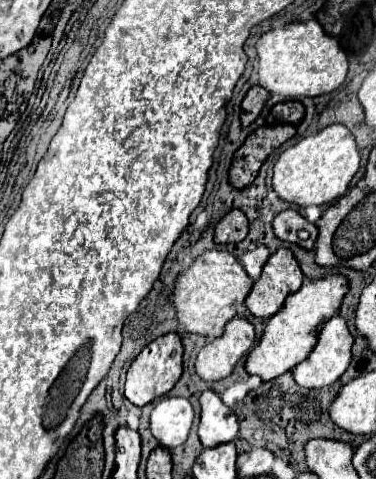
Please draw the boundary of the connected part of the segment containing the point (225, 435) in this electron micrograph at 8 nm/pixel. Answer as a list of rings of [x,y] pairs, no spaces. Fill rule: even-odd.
[[[214,391],[200,395],[200,425],[198,437],[204,447],[216,447],[238,437],[238,419]]]

